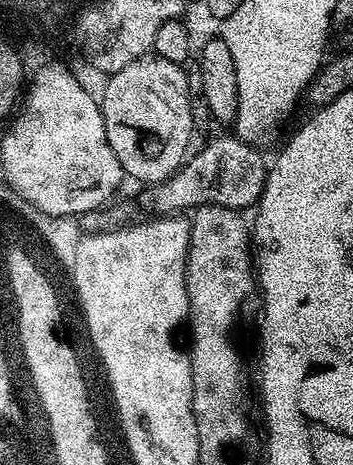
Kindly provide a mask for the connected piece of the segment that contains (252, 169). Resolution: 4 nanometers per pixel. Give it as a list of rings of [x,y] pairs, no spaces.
[[[236,135],[219,136],[209,141],[195,156],[193,154],[184,163],[183,167],[170,176],[169,179],[144,189],[144,193],[139,198],[139,204],[143,208],[153,210],[154,215],[181,214],[202,204],[215,204],[242,212],[248,210],[249,207],[252,209],[264,192],[269,171],[267,161],[265,162],[264,158],[256,150],[258,149],[252,143],[244,142]]]

